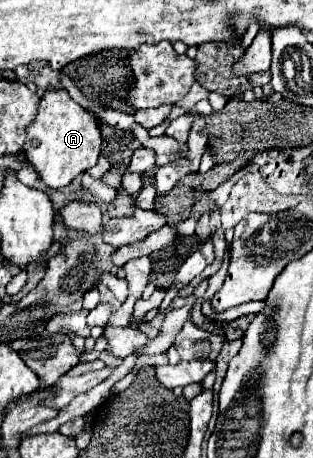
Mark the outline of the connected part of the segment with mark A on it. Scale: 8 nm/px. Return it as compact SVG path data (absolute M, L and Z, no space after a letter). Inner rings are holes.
M45 89L39 105L39 113L35 123L27 131L25 139L25 153L31 163L31 167L37 171L37 175L53 189L61 189L69 185L77 175L85 173L97 163L97 157L101 153L101 129L99 119L83 109L79 103L75 103L65 89Z

